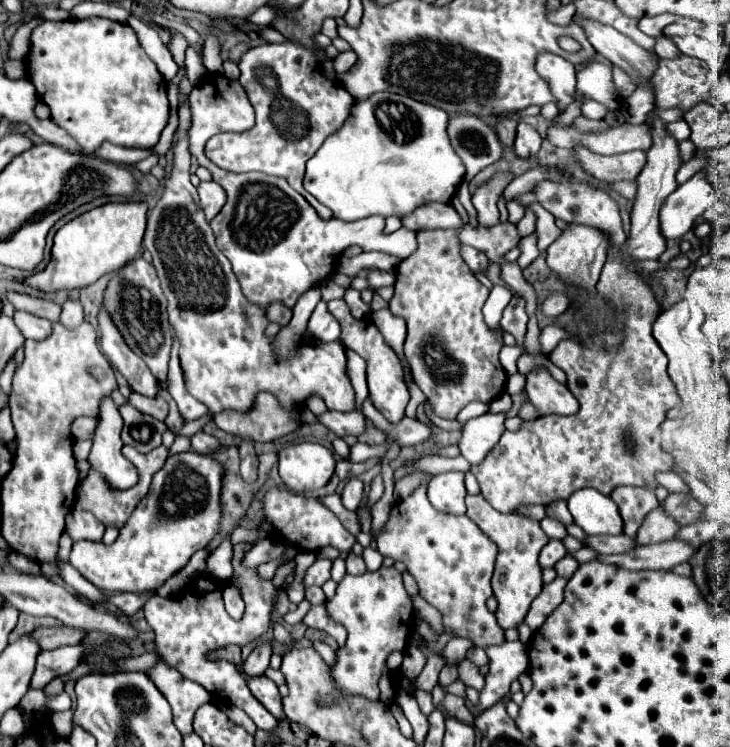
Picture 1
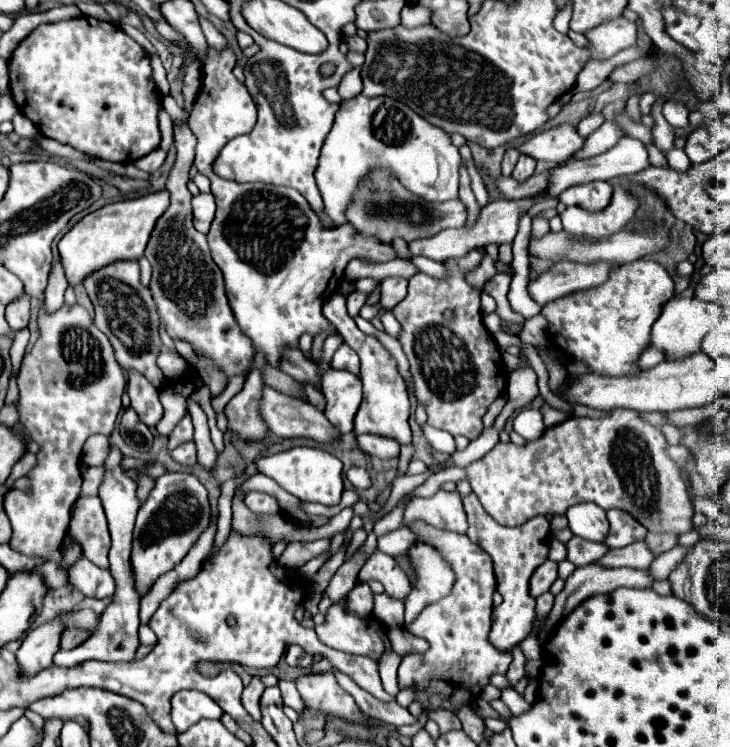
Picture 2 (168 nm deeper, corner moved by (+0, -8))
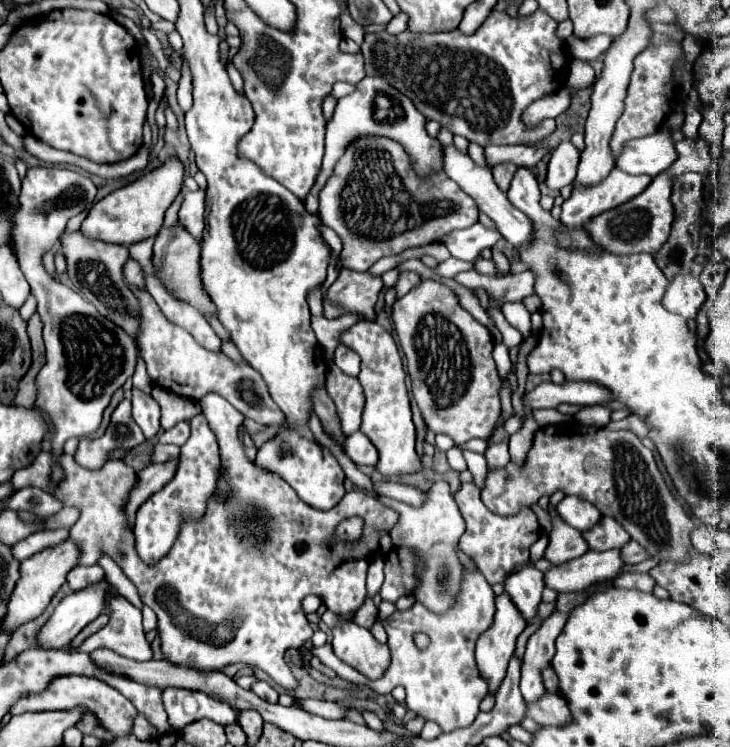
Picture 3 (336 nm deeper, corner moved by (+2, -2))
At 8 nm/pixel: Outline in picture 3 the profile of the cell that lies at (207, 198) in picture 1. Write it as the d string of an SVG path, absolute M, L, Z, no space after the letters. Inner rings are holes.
M188 191L178 211L178 221L196 239L202 239L204 231L204 191Z

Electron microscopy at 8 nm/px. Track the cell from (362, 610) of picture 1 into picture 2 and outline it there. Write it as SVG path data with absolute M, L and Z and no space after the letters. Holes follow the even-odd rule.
M346 597L332 603L332 607L326 613L324 623L316 625L316 633L318 633L320 641L326 643L328 647L336 647L340 651L354 653L354 655L364 655L364 657L370 657L370 659L378 661L382 657L382 653L384 653L386 625L380 619L376 619L374 615L356 615L356 613L348 611L346 603L348 603Z

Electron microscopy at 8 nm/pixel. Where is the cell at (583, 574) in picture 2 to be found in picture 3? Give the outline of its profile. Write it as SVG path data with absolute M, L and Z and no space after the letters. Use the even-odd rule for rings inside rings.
M570 593L570 595L558 595L556 611L542 623L542 627L530 637L524 653L522 663L522 679L520 679L520 691L526 699L526 703L536 703L544 693L542 685L542 671L550 665L556 647L554 641L560 635L566 615L570 613L570 607L576 607L578 603L584 603L584 593Z

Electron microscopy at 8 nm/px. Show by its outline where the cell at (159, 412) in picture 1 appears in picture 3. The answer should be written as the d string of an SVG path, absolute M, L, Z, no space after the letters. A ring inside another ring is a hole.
M154 387L152 397L156 399L156 403L162 409L162 427L174 427L176 423L190 421L194 415L200 413L198 403L194 403L190 399L182 399L162 387Z

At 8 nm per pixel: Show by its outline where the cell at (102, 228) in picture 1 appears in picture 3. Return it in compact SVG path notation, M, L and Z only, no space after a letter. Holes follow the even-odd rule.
M168 157L166 163L162 163L158 169L138 177L126 187L120 187L106 195L104 199L100 199L98 203L94 203L86 221L82 223L82 233L118 245L130 245L136 243L138 239L158 235L164 221L164 211L174 203L182 187L184 187L184 165L178 157Z

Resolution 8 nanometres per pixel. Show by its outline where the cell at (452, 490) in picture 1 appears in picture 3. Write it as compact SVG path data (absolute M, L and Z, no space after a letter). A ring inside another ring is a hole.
M438 481L428 491L428 499L422 507L410 507L406 503L394 501L390 497L378 497L384 505L394 507L400 513L400 521L390 531L394 547L408 547L418 555L416 561L416 575L418 575L418 587L414 591L416 601L420 601L426 609L434 613L444 613L450 607L454 607L458 593L460 593L460 581L464 575L464 567L456 553L456 543L464 533L464 519L458 511L458 505L454 503L454 497L450 495L448 483Z

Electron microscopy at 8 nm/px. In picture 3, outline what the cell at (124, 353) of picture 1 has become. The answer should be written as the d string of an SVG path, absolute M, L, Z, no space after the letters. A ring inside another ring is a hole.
M134 391L132 395L132 415L140 425L146 441L154 439L160 433L160 407L154 403L150 395L142 395L142 391Z

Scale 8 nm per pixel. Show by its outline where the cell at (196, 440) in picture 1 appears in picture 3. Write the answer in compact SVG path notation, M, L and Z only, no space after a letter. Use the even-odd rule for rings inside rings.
M158 443L158 445L154 445L154 451L152 451L152 455L150 455L150 461L152 461L152 463L162 463L162 461L166 461L166 459L172 459L174 455L180 455L180 447Z

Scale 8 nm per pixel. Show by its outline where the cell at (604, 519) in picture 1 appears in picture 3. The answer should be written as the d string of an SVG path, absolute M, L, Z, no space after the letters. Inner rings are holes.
M566 495L556 505L556 511L568 525L572 525L578 531L586 531L594 527L594 523L598 523L598 519L602 517L600 511L592 503L586 503L584 499L574 497L574 495Z

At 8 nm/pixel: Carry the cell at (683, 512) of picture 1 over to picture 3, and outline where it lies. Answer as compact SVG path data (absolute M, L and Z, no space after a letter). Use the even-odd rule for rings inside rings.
M634 541L626 543L626 545L620 549L620 553L622 553L622 561L624 561L626 565L640 563L640 561L644 561L644 559L648 557L646 551L642 551L642 547L638 547L638 543L634 543Z

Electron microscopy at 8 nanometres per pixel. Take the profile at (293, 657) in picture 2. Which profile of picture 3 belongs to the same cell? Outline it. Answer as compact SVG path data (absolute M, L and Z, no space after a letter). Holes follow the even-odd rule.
M466 571L458 603L450 611L446 611L446 615L434 615L432 611L426 611L426 607L422 607L420 603L414 603L410 609L400 613L400 619L382 621L388 633L386 645L390 647L390 665L380 679L366 679L350 665L342 663L334 655L330 643L314 647L312 655L334 669L338 677L358 685L368 685L376 693L390 693L396 685L402 685L406 689L406 705L410 711L424 719L436 721L444 731L454 731L460 727L468 727L476 719L480 711L480 701L488 693L486 681L478 677L478 667L474 665L474 647L476 639L494 621L494 613L496 607L492 587L486 583L486 579L482 579L480 571ZM416 633L426 633L430 637L430 645L426 649L416 647Z

